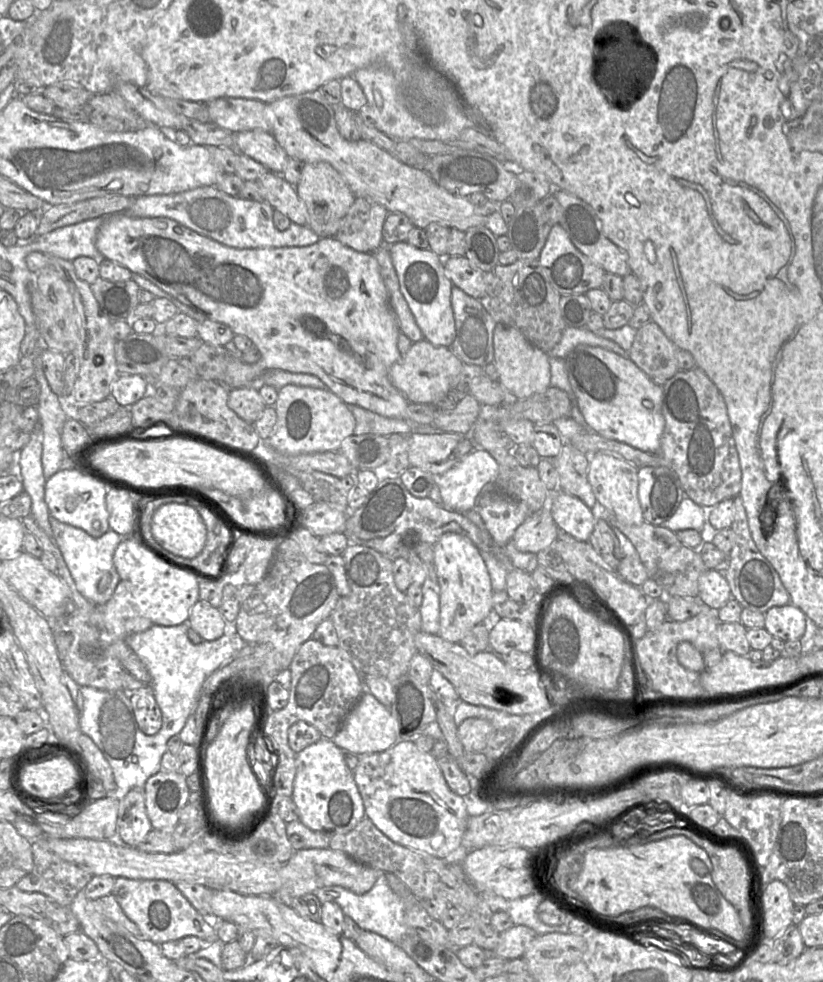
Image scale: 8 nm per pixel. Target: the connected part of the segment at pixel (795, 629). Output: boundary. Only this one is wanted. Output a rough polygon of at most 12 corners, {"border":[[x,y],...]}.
{"border":[[793,604],[765,613],[765,629],[784,642],[807,638],[807,616]]}

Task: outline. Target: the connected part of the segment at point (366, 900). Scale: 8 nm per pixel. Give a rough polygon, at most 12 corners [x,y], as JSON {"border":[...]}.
{"border":[[385,873],[362,895],[322,889],[364,931],[395,944],[408,932],[404,904]]}

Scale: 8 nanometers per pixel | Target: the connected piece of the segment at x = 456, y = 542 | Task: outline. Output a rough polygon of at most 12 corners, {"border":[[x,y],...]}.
{"border":[[447,532],[434,544],[444,640],[492,611],[481,551]]}

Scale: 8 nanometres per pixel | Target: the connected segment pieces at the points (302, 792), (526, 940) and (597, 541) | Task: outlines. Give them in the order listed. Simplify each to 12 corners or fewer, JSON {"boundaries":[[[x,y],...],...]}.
{"boundaries":[[[322,737],[296,754],[302,824],[343,834],[366,817],[344,752]],[[514,925],[500,933],[489,953],[505,960],[522,958],[538,934],[527,926]],[[597,518],[588,540],[617,572],[624,555],[606,518]]]}

